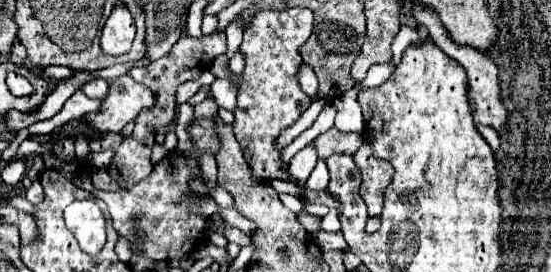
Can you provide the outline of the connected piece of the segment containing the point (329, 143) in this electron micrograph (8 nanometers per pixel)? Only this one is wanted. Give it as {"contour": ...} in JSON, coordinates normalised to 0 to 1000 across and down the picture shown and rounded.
{"contour":[[[601,471],[597,485],[583,493],[568,537],[575,544],[579,559],[579,581],[593,581],[608,559],[630,559],[630,566],[641,566],[652,551],[652,537],[659,529],[655,515],[655,493],[619,493],[612,471]]]}

